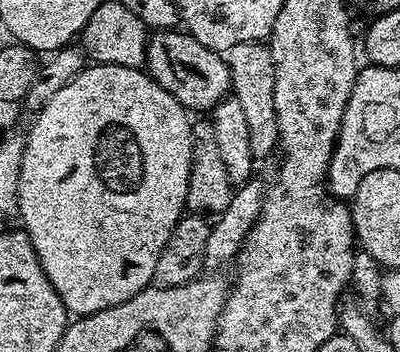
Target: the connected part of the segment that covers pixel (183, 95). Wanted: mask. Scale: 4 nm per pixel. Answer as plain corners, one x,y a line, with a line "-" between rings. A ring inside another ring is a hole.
179,28
156,29
148,37
145,70
162,90
172,94
188,112
209,112
232,93
226,57
218,50
205,48
201,40

